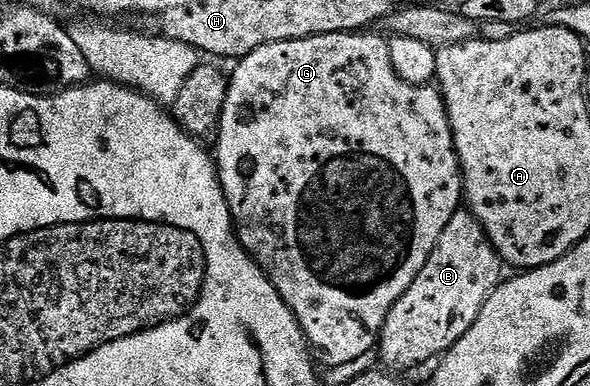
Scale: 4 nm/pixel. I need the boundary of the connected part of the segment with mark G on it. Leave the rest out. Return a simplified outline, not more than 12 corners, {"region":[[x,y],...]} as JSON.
{"region":[[388,40],[261,45],[219,184],[324,368],[376,350],[463,174]]}

